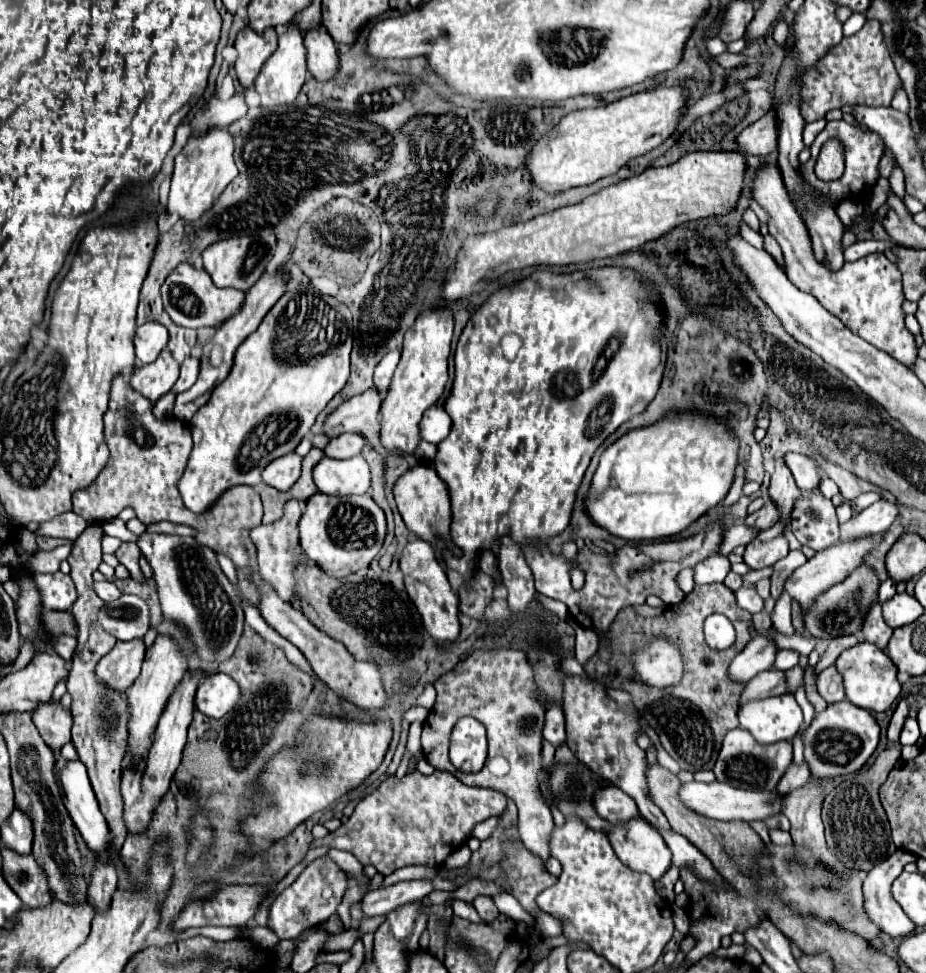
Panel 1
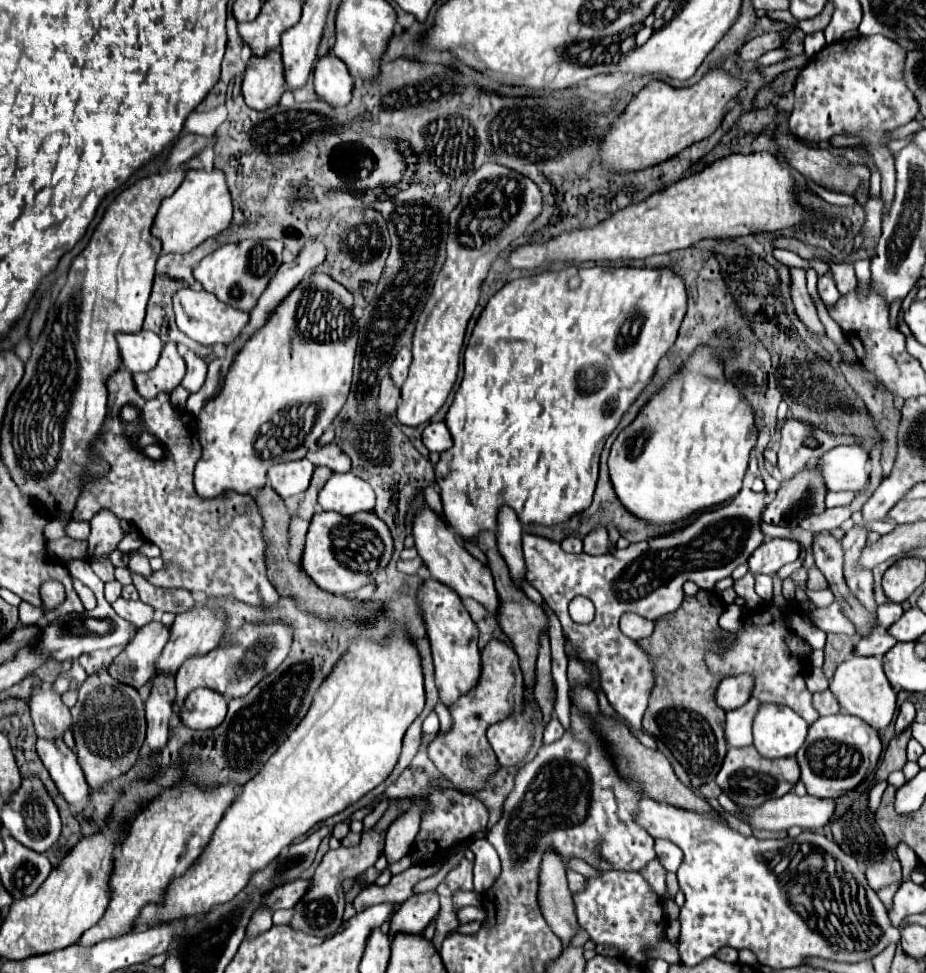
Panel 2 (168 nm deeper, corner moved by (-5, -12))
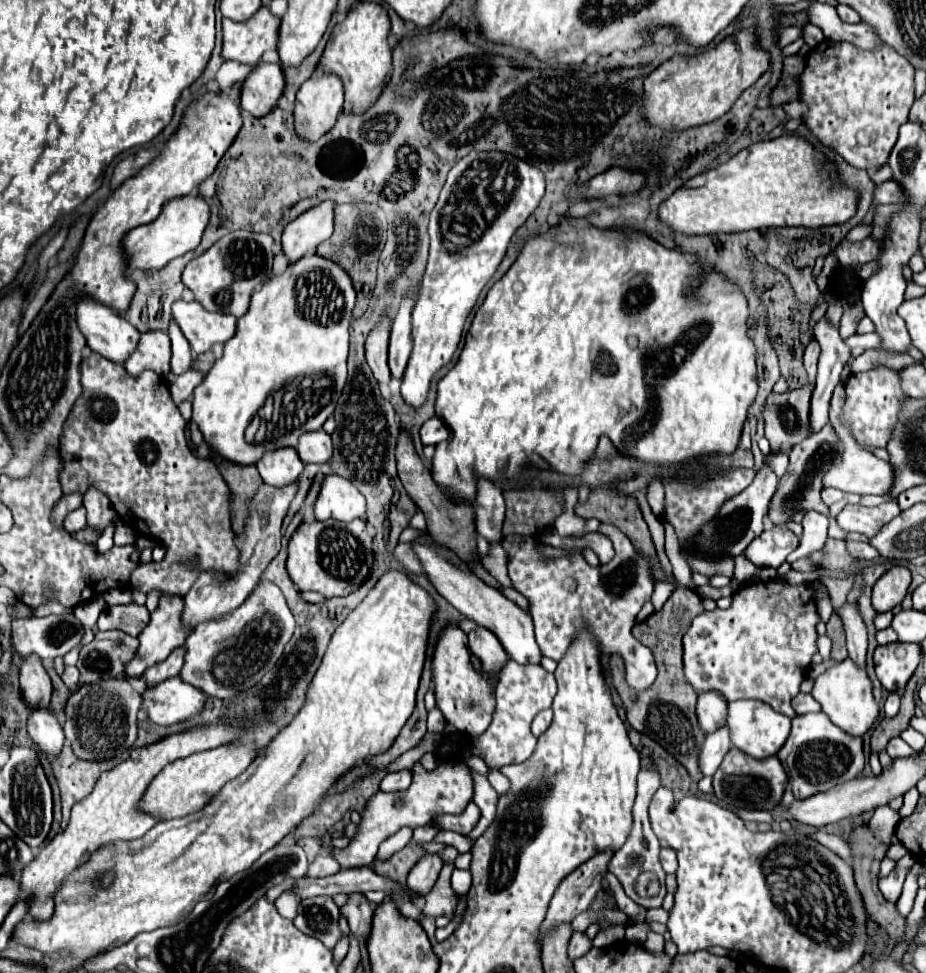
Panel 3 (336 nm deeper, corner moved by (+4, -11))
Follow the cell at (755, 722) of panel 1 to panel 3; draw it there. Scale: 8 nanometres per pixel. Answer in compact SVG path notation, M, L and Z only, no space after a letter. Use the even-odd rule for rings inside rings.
M738 699L728 703L728 723L730 727L730 741L736 749L744 751L754 759L766 759L780 751L790 735L790 717L774 711L768 703L754 701L754 699Z

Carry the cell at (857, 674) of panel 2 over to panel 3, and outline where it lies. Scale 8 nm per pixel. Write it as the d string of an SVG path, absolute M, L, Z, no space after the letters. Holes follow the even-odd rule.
M844 659L832 667L828 667L820 677L816 677L812 697L820 703L822 711L830 717L830 721L846 731L848 735L862 737L878 717L878 703L872 697L872 683L866 671L856 667L850 659Z

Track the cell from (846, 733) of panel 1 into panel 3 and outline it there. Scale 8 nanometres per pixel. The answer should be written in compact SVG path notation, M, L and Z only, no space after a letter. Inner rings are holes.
M822 713L796 715L792 719L790 737L776 755L788 773L788 783L794 793L794 799L806 799L814 793L828 791L838 783L850 781L858 777L864 767L862 739L846 735L842 729L834 727L830 719L826 719L826 715Z

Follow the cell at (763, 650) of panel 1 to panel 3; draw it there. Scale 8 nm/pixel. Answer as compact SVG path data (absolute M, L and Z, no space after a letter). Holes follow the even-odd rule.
M714 691L698 695L696 715L700 729L706 735L714 733L726 723L726 699L722 699L722 695L714 695Z

